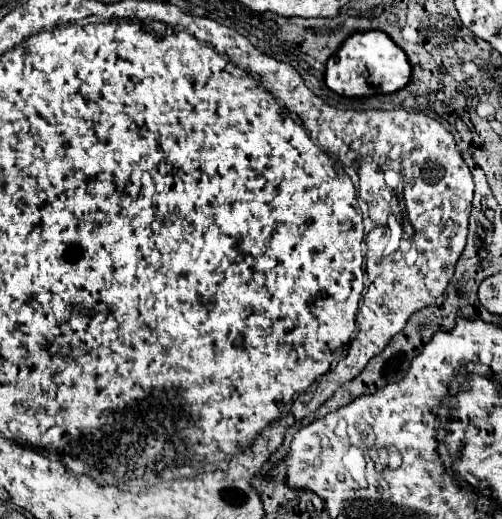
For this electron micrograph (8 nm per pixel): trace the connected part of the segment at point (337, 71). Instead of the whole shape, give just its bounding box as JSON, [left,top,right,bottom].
[325,30,411,96]

